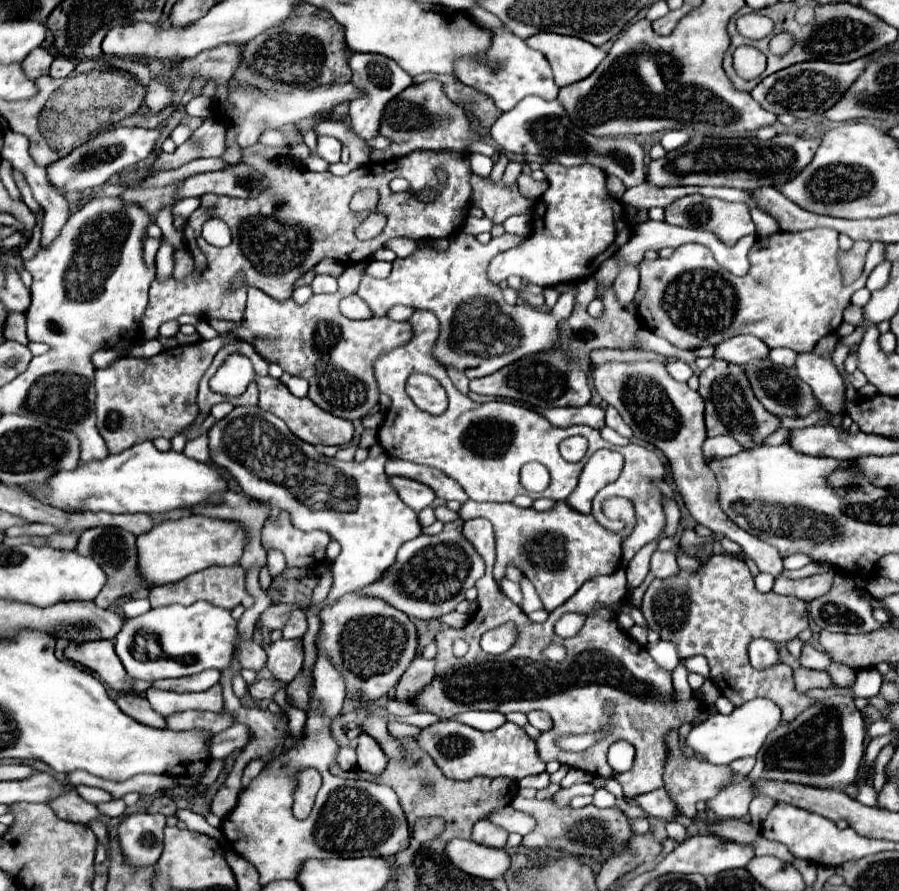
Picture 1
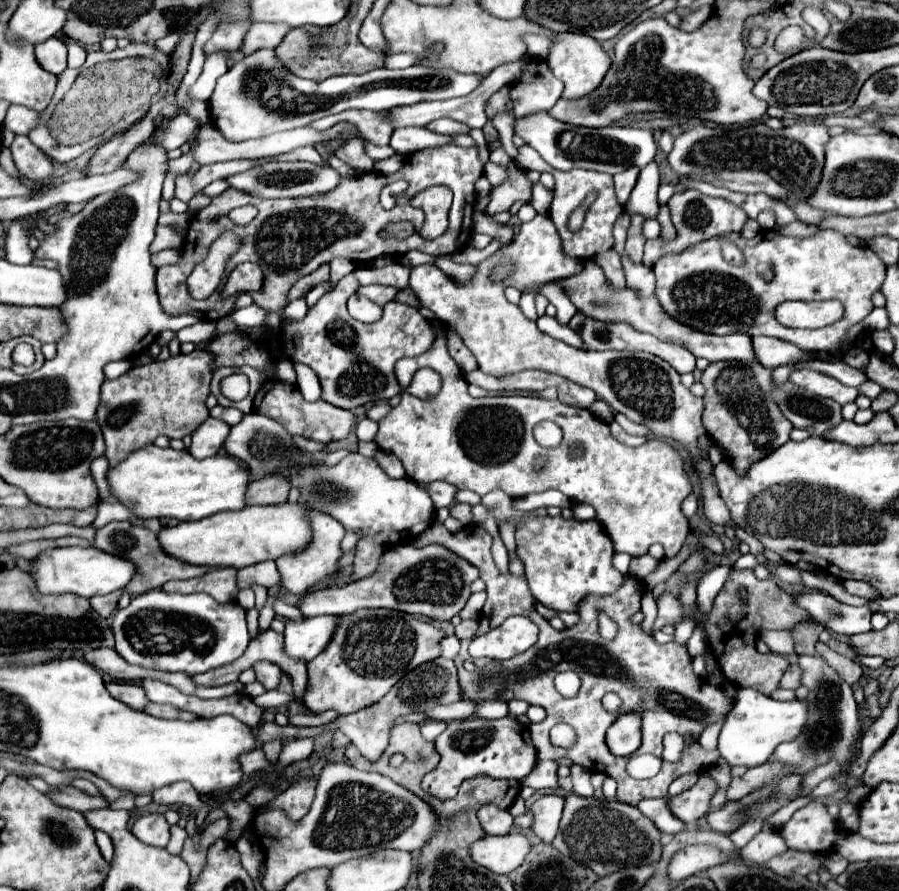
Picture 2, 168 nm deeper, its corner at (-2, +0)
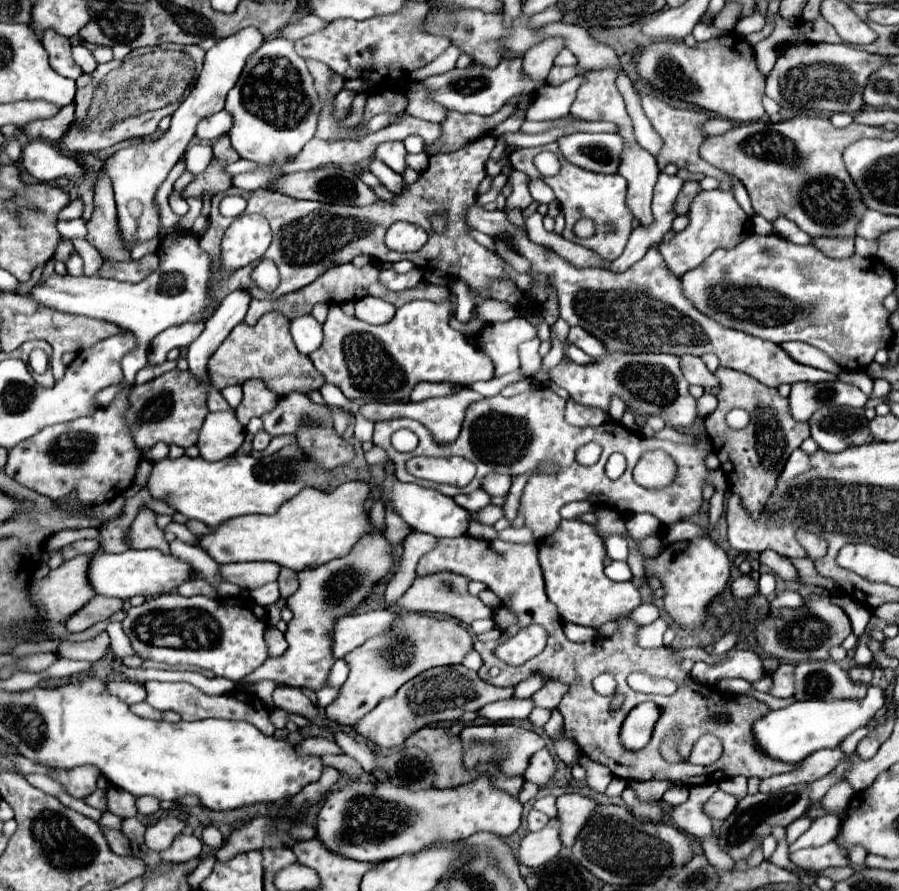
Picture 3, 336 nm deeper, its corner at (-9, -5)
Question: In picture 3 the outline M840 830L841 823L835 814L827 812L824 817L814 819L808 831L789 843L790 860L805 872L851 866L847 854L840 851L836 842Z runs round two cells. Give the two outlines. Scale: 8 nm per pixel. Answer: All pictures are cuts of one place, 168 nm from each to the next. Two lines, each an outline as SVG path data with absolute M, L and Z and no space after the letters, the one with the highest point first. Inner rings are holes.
M827 812L824 817L814 819L812 826L800 835L796 841L789 843L790 854L807 848L817 848L829 841L838 839L841 830L841 823L837 815Z
M836 840L829 841L817 848L801 849L790 854L790 860L801 870L821 872L830 867L848 867L851 861L847 854L840 851Z

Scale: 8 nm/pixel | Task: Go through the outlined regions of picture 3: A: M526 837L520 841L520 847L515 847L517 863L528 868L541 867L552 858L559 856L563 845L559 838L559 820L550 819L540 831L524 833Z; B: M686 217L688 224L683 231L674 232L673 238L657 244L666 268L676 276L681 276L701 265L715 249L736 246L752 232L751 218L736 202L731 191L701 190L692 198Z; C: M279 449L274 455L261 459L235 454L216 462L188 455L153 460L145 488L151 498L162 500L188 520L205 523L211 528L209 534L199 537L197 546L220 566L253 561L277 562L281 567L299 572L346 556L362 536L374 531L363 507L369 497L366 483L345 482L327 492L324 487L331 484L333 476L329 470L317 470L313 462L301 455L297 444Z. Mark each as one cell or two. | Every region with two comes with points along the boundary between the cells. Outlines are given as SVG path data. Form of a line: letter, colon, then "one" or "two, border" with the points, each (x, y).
A: one
B: one
C: two, border (323, 489), (313, 486), (304, 487), (269, 514), (241, 514), (223, 520), (211, 528)

